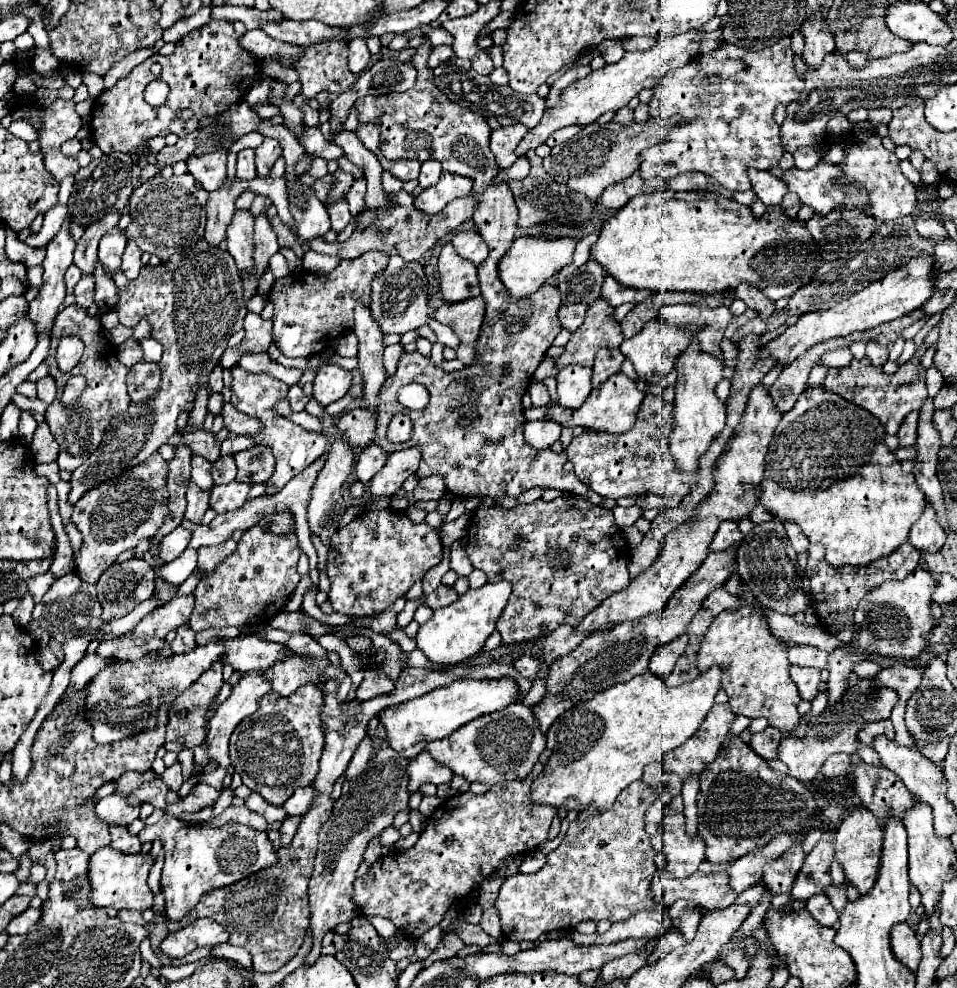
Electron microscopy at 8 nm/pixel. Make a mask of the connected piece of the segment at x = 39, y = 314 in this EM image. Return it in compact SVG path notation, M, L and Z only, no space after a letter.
M70 220L62 224L60 232L48 244L46 258L42 262L43 284L38 296L29 303L28 318L34 322L36 336L44 332L52 332L58 306L66 296L64 272L72 264L72 254L76 246L68 234L68 226L70 226Z

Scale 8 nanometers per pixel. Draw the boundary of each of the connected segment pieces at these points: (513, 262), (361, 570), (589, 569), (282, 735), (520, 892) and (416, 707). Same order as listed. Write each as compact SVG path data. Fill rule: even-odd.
M520 236L514 240L514 246L506 252L502 258L502 264L498 266L500 280L510 290L514 298L524 298L538 290L552 274L560 272L564 266L572 264L576 240L574 238L546 238L546 236Z
M380 510L380 512L360 514L348 526L344 526L340 532L334 534L330 549L337 550L339 556L327 567L327 574L332 582L328 600L334 612L358 614L358 616L386 610L394 600L404 596L416 580L420 580L432 566L436 566L442 560L442 544L436 530L430 528L426 522L420 524L410 522L408 516L400 510Z
M566 494L552 502L536 500L532 504L514 506L510 510L478 510L470 518L466 534L466 554L474 568L486 572L487 582L508 580L512 584L512 596L508 600L508 606L496 622L496 630L500 632L506 646L546 636L554 632L560 624L578 626L582 618L594 606L598 606L598 602L630 584L628 544L624 540L624 532L614 526L612 512L604 510L602 506L590 504L588 500L574 494ZM554 554L560 554L564 560L554 560Z
M302 686L298 694L280 696L278 692L270 692L260 700L258 712L244 718L230 738L230 760L232 768L242 776L242 782L256 794L260 794L270 804L282 806L290 794L314 782L318 774L318 762L324 750L324 722L322 722L322 692L316 686Z
M634 782L624 788L614 806L604 814L580 814L562 840L562 844L548 854L546 864L534 874L512 874L504 878L502 888L498 892L496 910L500 914L500 924L506 940L522 942L522 940L538 940L542 934L550 930L570 930L582 920L610 920L620 922L628 920L640 910L650 910L658 902L650 892L650 878L654 874L654 848L652 836L644 832L644 812L656 800L656 792L652 786L644 782Z
M510 676L484 678L484 680L456 680L450 686L440 686L440 688L430 690L424 696L390 706L384 712L380 712L378 718L388 732L390 746L398 750L398 754L404 754L406 758L414 758L416 754L424 750L424 746L430 740L446 738L460 726L468 724L470 720L482 714L504 710L506 706L518 702L520 698L522 698L520 684Z

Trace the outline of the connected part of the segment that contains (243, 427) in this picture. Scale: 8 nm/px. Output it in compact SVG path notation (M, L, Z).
M226 402L224 408L222 408L222 414L224 414L224 426L228 430L232 430L234 434L250 434L250 436L256 436L262 432L262 422L258 418L252 418L240 410L236 410L234 404Z

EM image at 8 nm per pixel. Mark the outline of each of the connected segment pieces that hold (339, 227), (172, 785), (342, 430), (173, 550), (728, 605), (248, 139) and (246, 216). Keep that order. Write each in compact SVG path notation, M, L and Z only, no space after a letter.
M346 200L334 204L328 208L328 214L330 214L330 220L332 220L332 230L334 232L342 232L346 228L346 224L352 220L350 216L350 210L346 206Z
M176 762L176 764L168 766L168 768L166 768L166 772L164 772L160 778L166 782L166 786L168 786L170 790L178 792L178 790L180 790L180 786L182 786L182 782L184 782L184 778L182 778L182 774L180 774L180 764Z
M354 408L350 412L342 412L336 418L334 430L350 444L350 446L368 446L372 444L374 430L376 430L376 418L370 418L362 408Z
M180 526L174 528L170 534L166 534L160 540L160 544L158 544L158 558L166 560L166 562L178 558L184 552L184 548L188 546L188 542L190 542L190 532L182 530Z
M716 588L712 594L708 594L704 606L706 606L714 616L718 616L718 614L724 612L724 610L728 610L728 612L738 610L738 608L742 606L742 602L740 602L738 596L732 596L732 594L726 592L724 588Z
M256 131L250 132L241 137L238 141L234 142L234 144L232 144L232 146L227 149L227 152L237 154L240 150L245 148L256 149L262 144L264 139L265 137Z
M236 210L234 218L226 230L228 252L236 260L240 270L252 270L252 230L254 216L248 210Z

